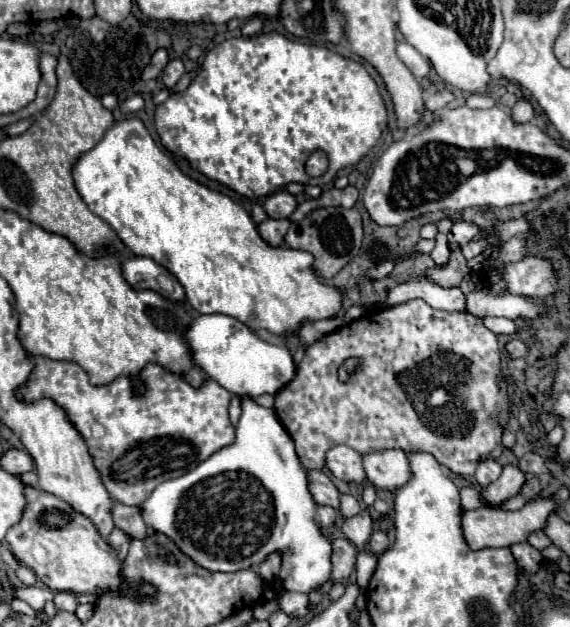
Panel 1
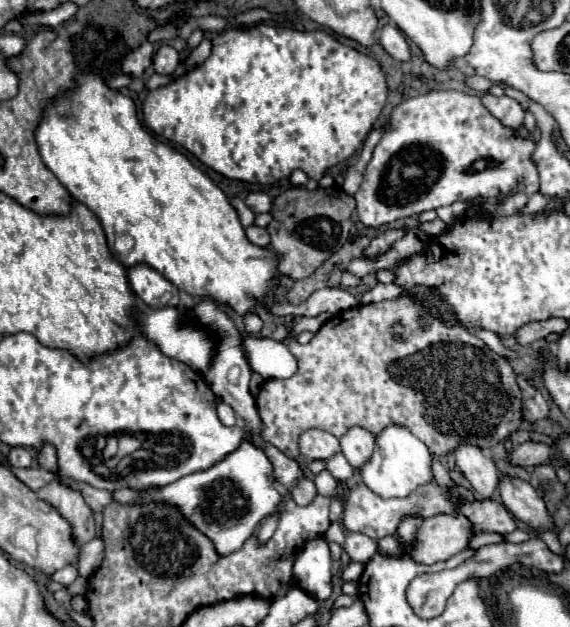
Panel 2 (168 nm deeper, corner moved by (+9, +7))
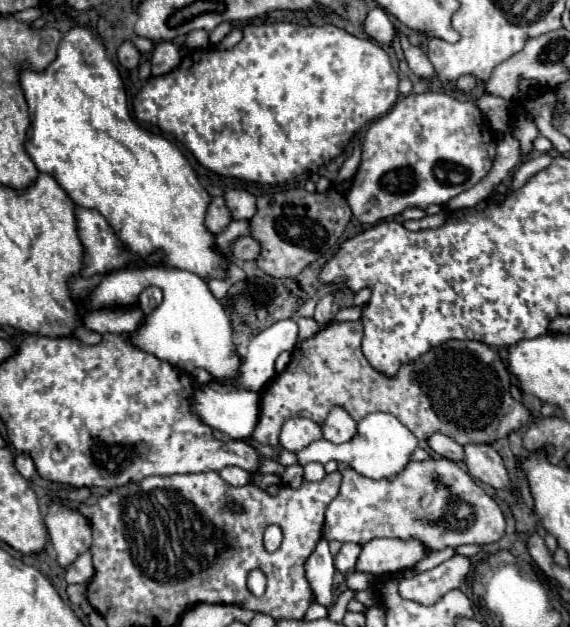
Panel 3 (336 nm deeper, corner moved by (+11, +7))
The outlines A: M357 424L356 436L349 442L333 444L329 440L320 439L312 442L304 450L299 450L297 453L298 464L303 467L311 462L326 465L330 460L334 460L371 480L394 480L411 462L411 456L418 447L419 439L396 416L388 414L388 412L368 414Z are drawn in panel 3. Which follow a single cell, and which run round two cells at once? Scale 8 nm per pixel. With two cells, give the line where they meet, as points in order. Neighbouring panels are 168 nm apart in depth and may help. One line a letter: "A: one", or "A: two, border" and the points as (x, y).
A: one

